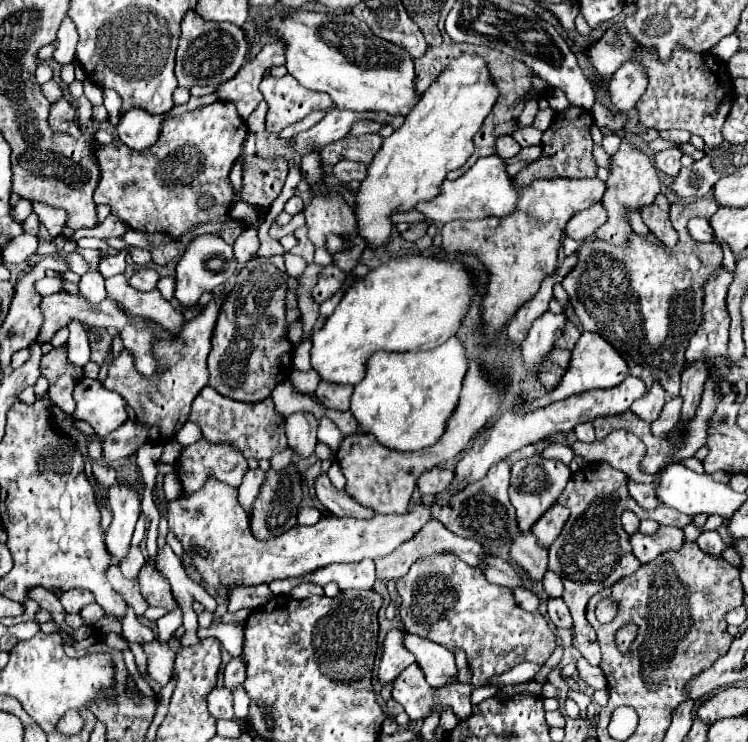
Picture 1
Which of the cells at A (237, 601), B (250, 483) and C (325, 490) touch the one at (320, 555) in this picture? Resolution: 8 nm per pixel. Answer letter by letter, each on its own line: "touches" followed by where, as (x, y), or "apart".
A: touches (248, 584)
B: touches (240, 502)
C: touches (353, 516)

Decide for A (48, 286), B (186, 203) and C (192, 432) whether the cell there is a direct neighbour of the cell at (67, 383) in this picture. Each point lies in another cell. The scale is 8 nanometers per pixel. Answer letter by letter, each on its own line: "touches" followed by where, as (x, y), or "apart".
A: apart
B: apart
C: apart

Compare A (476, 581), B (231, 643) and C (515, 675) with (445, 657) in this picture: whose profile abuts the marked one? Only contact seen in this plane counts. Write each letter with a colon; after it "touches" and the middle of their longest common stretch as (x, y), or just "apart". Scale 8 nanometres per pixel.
A: touches (429, 640)
B: apart
C: apart

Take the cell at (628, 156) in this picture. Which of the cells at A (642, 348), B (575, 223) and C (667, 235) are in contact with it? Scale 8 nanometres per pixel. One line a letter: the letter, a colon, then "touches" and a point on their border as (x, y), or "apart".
A: touches (614, 243)
B: touches (605, 221)
C: touches (649, 203)

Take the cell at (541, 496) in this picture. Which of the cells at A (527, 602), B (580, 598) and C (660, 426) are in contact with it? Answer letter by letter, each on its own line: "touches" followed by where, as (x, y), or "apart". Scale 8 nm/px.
A: apart
B: touches (563, 487)
C: apart

